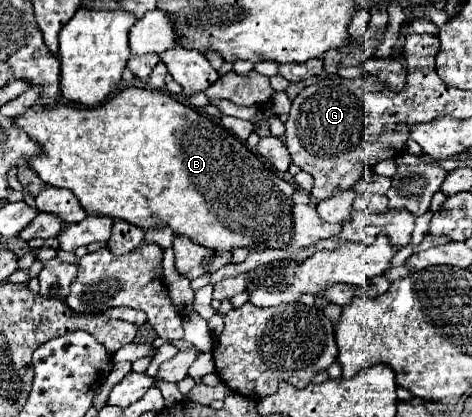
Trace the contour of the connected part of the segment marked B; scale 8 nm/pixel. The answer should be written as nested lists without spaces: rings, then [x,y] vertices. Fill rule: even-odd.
[[[126,88],[96,108],[74,108],[70,104],[54,104],[36,112],[30,108],[22,118],[16,118],[16,126],[42,146],[42,158],[36,158],[30,168],[46,184],[70,190],[88,214],[118,218],[142,230],[168,226],[174,234],[212,250],[254,248],[258,244],[280,248],[292,238],[292,194],[296,186],[268,168],[222,124],[168,94]]]

